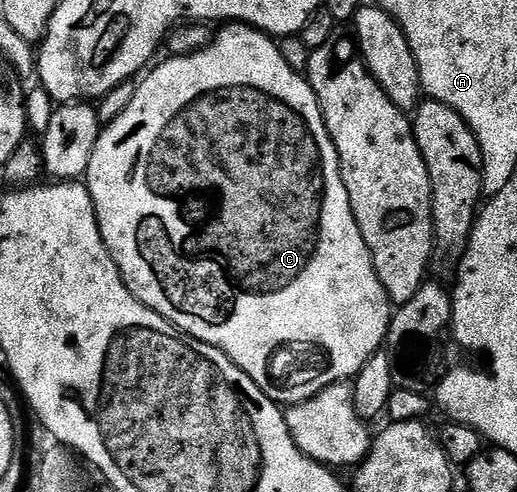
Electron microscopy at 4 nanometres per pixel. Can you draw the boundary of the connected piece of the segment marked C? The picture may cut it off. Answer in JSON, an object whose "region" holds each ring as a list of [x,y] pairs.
{"region":[[[229,23],[221,26],[213,34],[212,44],[198,53],[186,57],[168,57],[165,60],[165,63],[157,62],[139,80],[134,93],[134,101],[130,101],[130,105],[126,105],[126,113],[119,115],[113,123],[107,124],[101,130],[98,145],[94,145],[94,157],[90,157],[90,165],[86,176],[86,186],[90,197],[94,201],[96,220],[100,226],[102,241],[108,252],[114,257],[126,289],[130,289],[132,296],[138,301],[142,301],[142,305],[154,309],[154,313],[158,313],[166,321],[170,321],[179,331],[186,332],[190,337],[194,337],[206,345],[214,345],[222,353],[226,353],[226,357],[230,357],[230,361],[234,361],[234,365],[238,365],[238,369],[242,369],[242,373],[250,376],[263,389],[266,397],[270,397],[278,404],[300,403],[307,396],[317,395],[322,389],[326,389],[331,385],[333,381],[351,380],[363,369],[366,361],[370,361],[370,357],[374,357],[377,351],[385,346],[394,304],[389,299],[386,289],[382,289],[382,281],[378,281],[378,273],[374,269],[370,249],[366,249],[366,241],[362,241],[362,229],[358,229],[358,221],[354,221],[354,213],[350,209],[350,193],[346,193],[346,185],[342,185],[338,153],[334,149],[334,141],[326,129],[326,121],[322,117],[322,109],[318,105],[318,97],[314,93],[314,89],[308,84],[307,78],[301,72],[290,69],[290,65],[286,65],[286,57],[282,57],[277,40],[273,36],[265,35],[263,31],[258,31],[254,27],[247,27],[245,23]]]}

